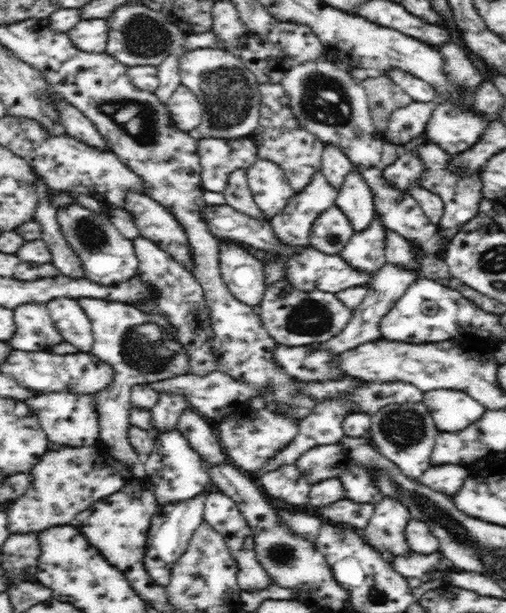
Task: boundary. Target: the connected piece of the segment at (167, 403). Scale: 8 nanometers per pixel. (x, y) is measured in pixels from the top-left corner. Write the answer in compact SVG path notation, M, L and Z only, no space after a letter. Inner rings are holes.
M159 392L159 399L156 401L156 404L150 409L151 418L153 418L153 426L157 428L157 436L158 431L161 430L174 431L181 413L183 413L185 409L189 407L190 405L189 403L187 403L187 398L185 398L185 396L179 396L179 394L167 392Z

